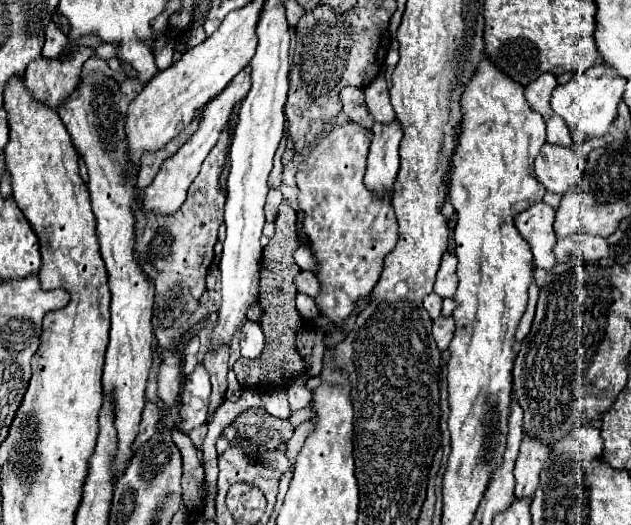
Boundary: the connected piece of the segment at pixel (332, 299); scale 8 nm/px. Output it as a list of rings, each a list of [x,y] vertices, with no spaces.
[[[350,121],[334,127],[318,141],[296,173],[300,189],[298,201],[300,209],[306,213],[304,233],[312,241],[318,259],[316,275],[322,285],[316,305],[336,323],[342,323],[354,311],[358,297],[364,297],[368,295],[368,289],[374,289],[382,273],[382,261],[386,253],[394,249],[398,235],[392,205],[386,199],[372,197],[362,183],[370,139],[370,131]]]

